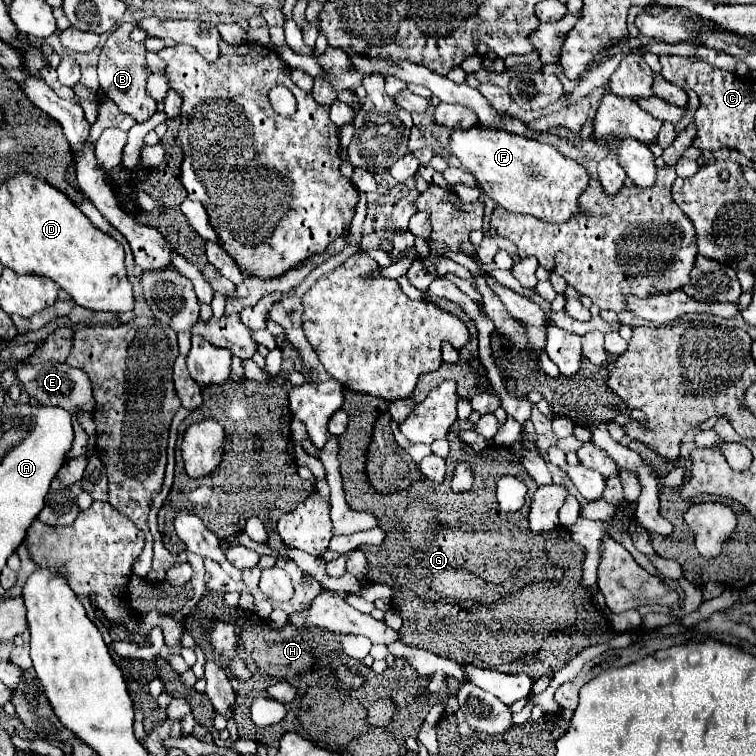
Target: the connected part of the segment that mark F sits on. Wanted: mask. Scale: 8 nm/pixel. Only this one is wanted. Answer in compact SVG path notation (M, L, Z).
M475 126L475 128L469 128L469 130L453 130L451 138L449 138L449 146L451 146L453 156L457 156L459 162L475 176L477 186L495 204L507 208L509 212L539 216L545 222L569 220L577 212L577 200L589 184L589 174L587 174L585 168L581 168L573 160L567 160L565 156L561 156L555 148L541 144L541 142L527 138L527 136Z

